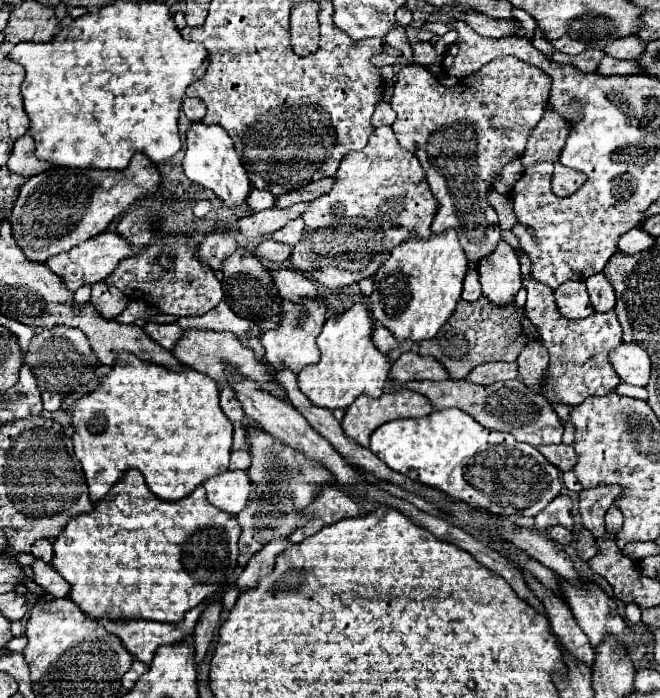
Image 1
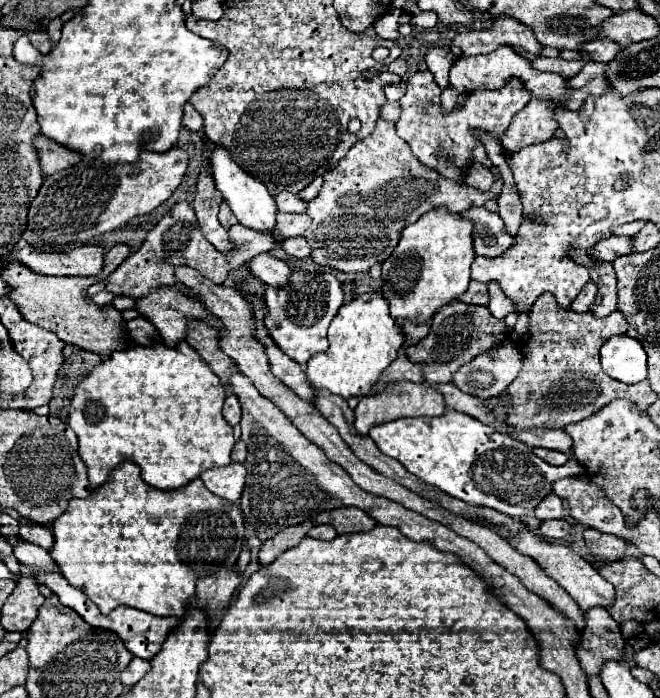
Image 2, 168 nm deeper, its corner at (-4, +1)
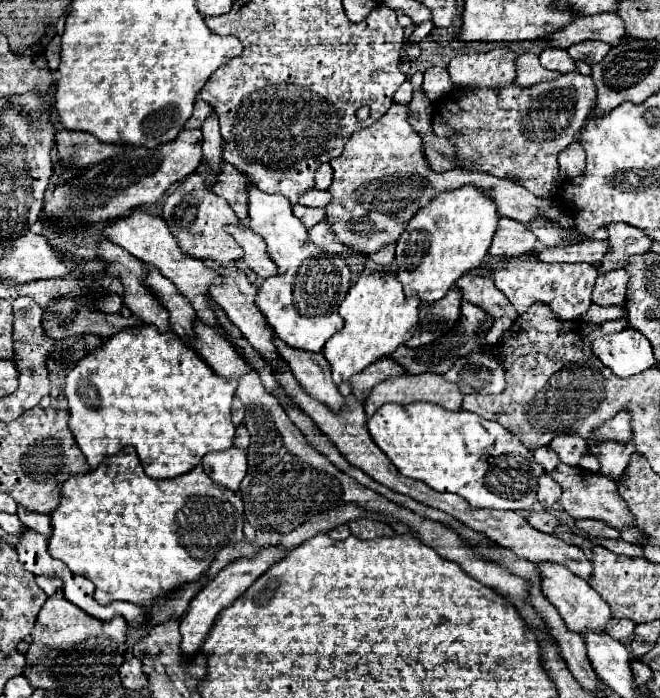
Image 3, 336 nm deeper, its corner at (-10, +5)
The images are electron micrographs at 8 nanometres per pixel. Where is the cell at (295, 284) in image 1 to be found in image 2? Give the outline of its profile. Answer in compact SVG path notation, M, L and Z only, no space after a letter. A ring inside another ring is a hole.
M258 254L248 264L250 264L250 272L256 274L268 286L284 288L290 282L290 276L292 276L290 264L284 262L284 260L280 260L280 258L276 258L276 256Z

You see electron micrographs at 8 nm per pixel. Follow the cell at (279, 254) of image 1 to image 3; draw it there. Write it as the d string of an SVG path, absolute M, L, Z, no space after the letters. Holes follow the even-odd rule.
M320 222L320 224L316 224L314 228L310 228L310 240L312 240L314 244L322 246L322 248L328 250L328 252L350 254L350 246L340 244L340 242L334 238L334 234L332 234L332 230L330 230L330 226L328 226L326 222Z

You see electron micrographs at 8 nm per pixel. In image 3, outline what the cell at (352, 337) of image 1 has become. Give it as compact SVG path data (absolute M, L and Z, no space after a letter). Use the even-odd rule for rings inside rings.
M394 274L360 276L340 304L344 328L334 334L334 338L330 338L322 350L332 366L334 382L348 382L368 364L390 356L400 344L404 344L416 330L418 306L420 298L406 298L400 280Z

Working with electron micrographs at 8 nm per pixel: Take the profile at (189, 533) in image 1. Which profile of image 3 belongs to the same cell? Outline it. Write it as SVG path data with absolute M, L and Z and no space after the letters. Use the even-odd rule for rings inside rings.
M126 446L118 454L104 458L98 468L86 474L70 476L62 484L60 504L50 512L50 520L50 556L62 560L70 570L74 570L74 574L90 578L96 586L96 602L108 604L114 600L124 600L142 608L148 608L158 596L176 590L184 582L194 582L204 576L222 546L244 538L242 498L236 492L214 484L204 474L202 466L196 466L190 470L190 474L170 480L152 480L144 474L144 468L132 446Z

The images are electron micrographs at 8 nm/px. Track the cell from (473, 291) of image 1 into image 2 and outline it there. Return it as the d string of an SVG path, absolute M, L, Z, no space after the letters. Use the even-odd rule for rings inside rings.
M470 280L470 286L468 290L462 294L460 302L466 302L466 304L478 304L478 306L486 306L488 304L488 290L482 282L476 282L476 280Z

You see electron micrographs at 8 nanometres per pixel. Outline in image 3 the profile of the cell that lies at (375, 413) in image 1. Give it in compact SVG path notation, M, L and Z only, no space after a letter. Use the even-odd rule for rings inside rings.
M418 374L418 376L398 376L374 386L364 402L366 416L370 418L382 404L412 404L412 402L432 402L446 410L460 410L462 392L452 382L444 380L440 374Z

